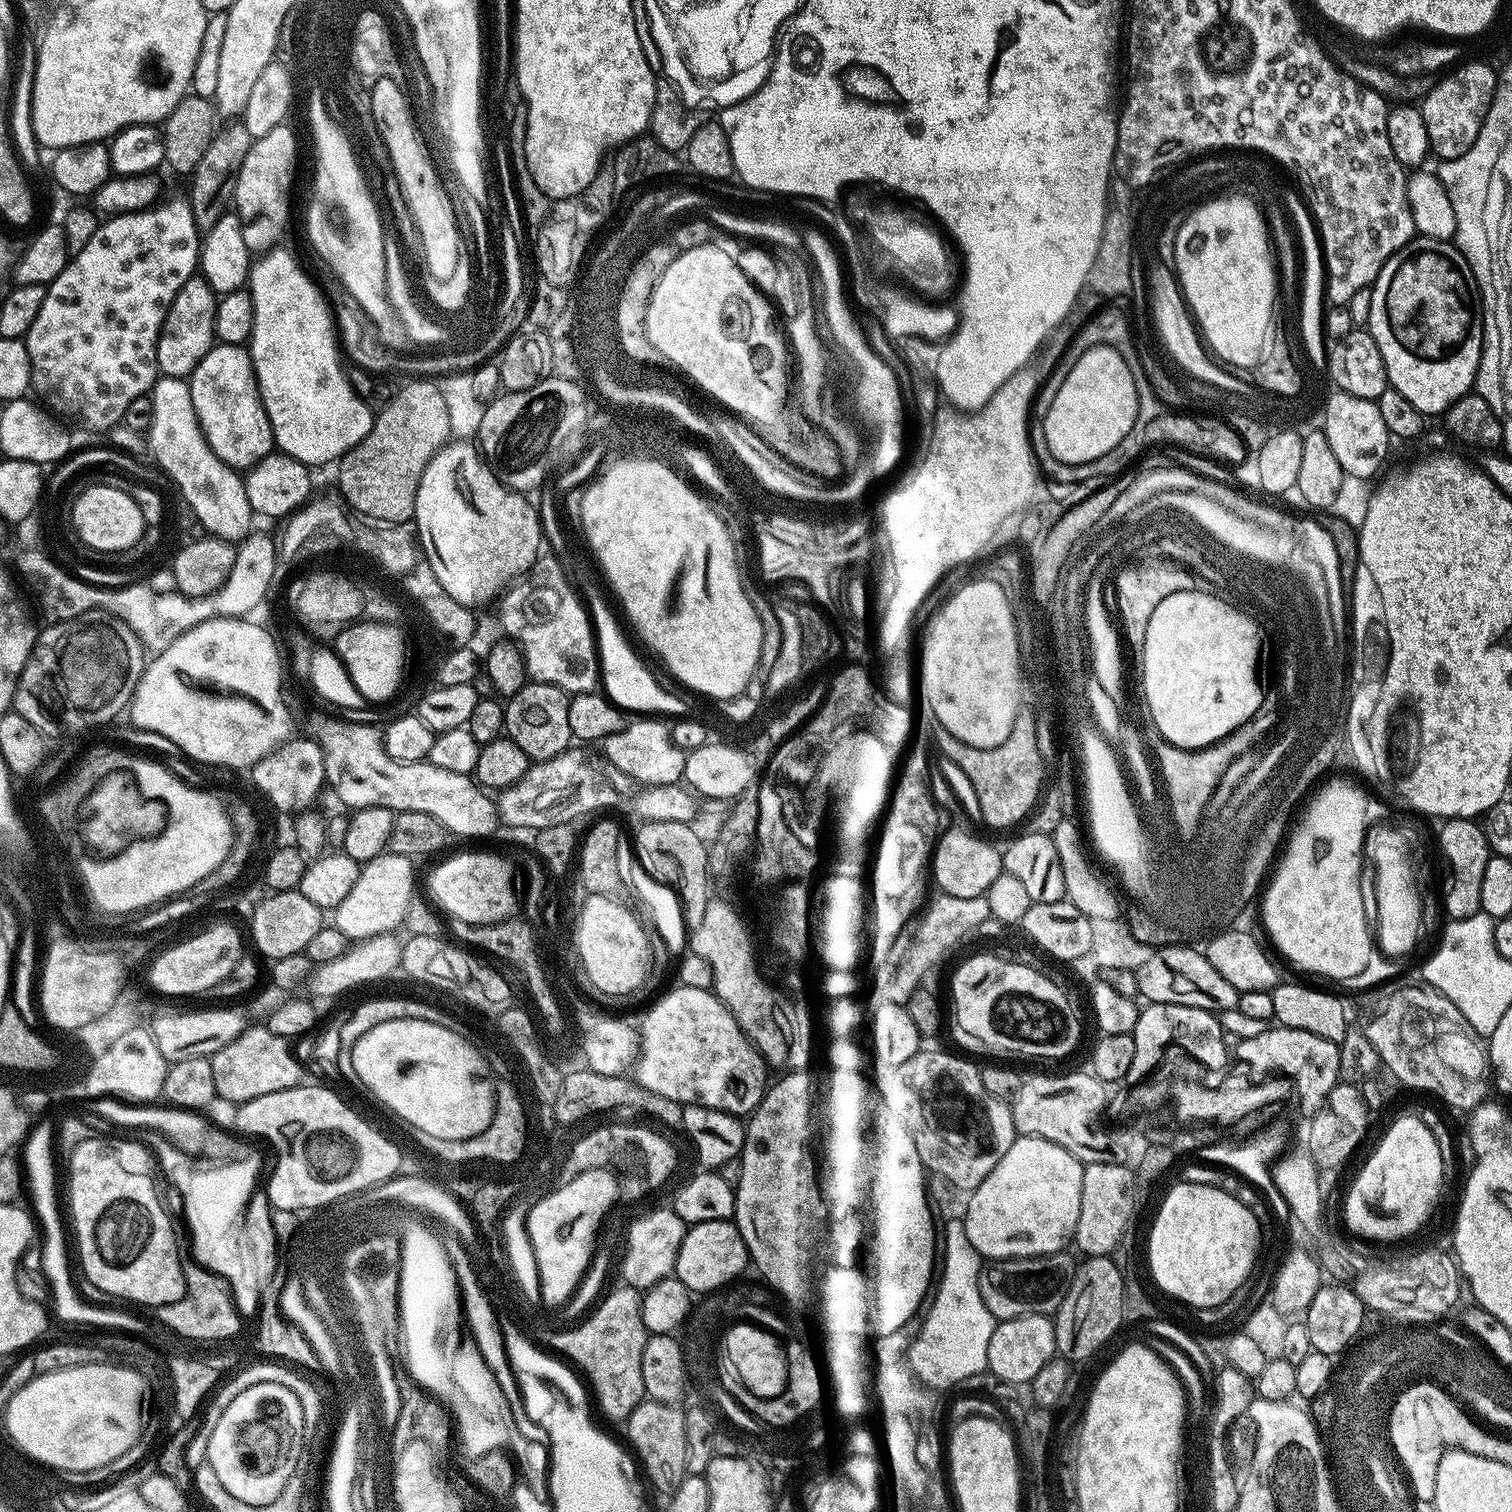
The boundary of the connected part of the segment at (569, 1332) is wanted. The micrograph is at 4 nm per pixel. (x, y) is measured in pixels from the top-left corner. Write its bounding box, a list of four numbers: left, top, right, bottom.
[554,1286,649,1421]

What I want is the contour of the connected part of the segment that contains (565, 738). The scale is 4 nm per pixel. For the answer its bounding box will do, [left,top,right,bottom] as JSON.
[504,683,573,762]

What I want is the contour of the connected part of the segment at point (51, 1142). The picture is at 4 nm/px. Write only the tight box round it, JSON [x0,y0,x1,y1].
[20,1124,77,1294]

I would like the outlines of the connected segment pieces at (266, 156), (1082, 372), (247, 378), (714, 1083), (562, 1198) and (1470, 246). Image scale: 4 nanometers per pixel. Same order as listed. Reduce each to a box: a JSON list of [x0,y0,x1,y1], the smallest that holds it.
[[234,123,296,254],[1042,342,1142,466],[190,344,274,470],[634,987,769,1118],[528,1167,618,1310],[1438,136,1505,304]]

